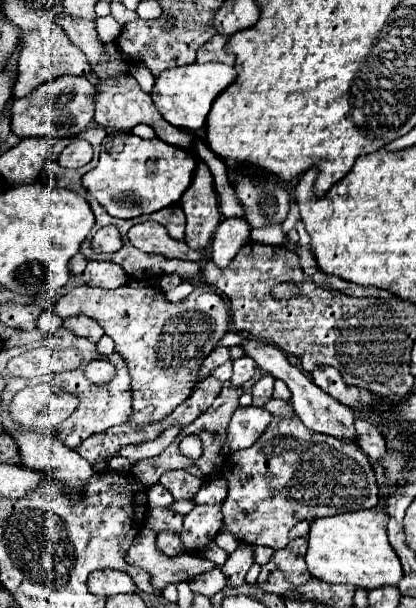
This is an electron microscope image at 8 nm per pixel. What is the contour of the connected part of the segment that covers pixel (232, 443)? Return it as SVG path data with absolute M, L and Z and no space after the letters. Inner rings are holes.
M246 406L238 408L228 426L228 438L224 444L226 454L250 448L272 422L272 414L266 408Z

